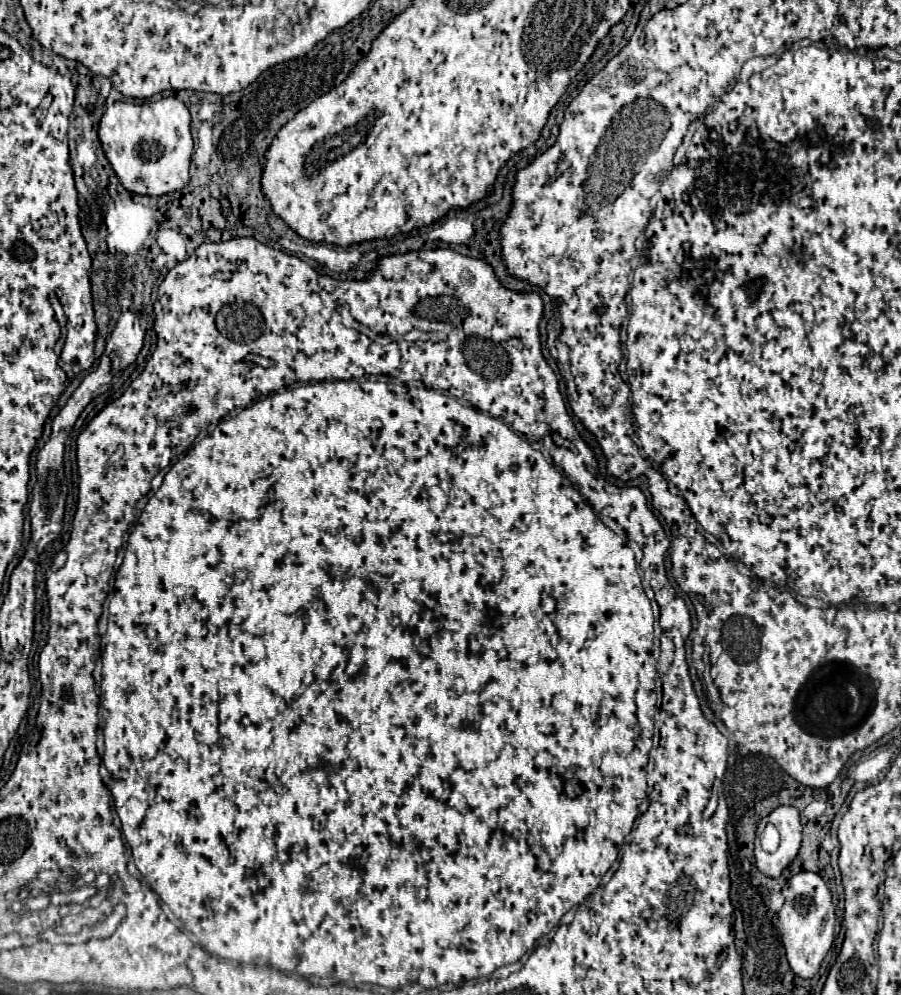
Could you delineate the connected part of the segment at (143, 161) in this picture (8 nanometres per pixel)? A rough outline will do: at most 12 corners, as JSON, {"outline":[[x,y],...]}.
{"outline":[[179,99],[111,103],[97,133],[127,191],[187,185],[191,115]]}

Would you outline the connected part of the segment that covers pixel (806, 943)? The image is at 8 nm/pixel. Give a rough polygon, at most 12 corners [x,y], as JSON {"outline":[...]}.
{"outline":[[801,871],[783,887],[777,929],[795,975],[811,979],[833,945],[825,881]]}

